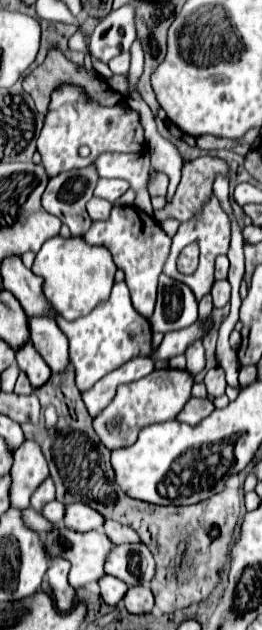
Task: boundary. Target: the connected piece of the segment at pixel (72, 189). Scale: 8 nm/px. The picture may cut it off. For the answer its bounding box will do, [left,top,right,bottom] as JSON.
[42,165,98,237]

